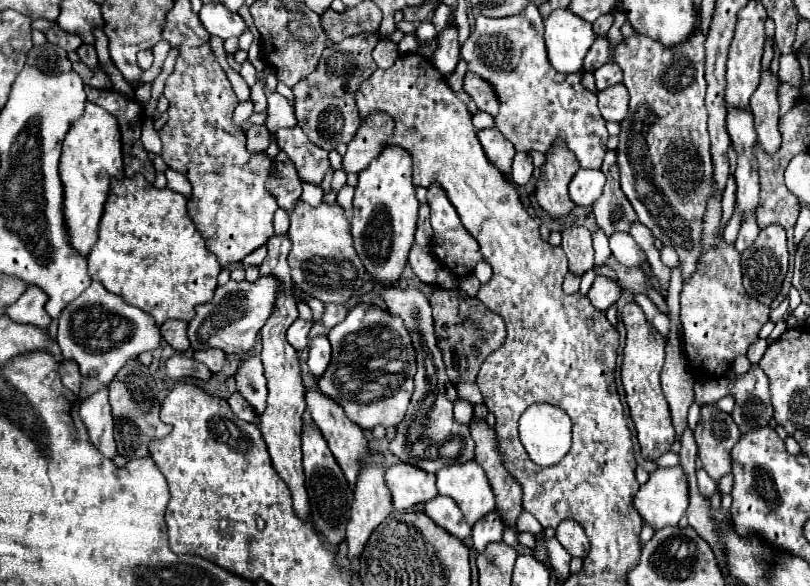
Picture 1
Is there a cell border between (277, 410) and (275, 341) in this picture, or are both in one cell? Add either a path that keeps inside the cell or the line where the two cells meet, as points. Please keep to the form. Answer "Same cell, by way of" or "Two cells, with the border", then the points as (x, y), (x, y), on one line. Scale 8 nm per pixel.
Same cell, by way of (273, 372)

